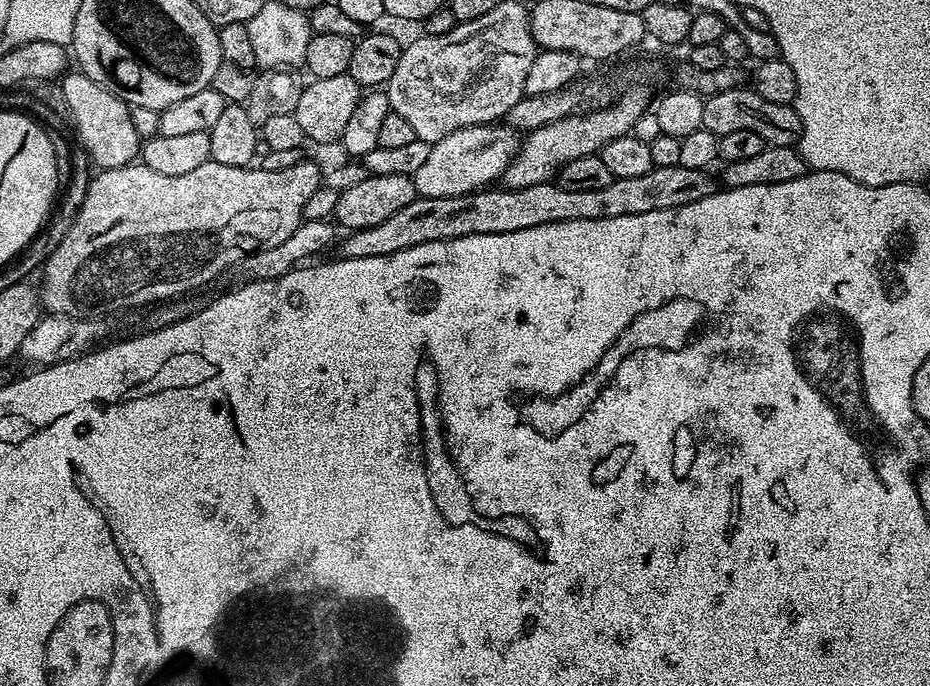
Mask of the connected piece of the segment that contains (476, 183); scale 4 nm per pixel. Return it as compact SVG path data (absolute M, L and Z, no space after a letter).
M496 122L454 130L454 134L448 134L446 138L432 145L424 165L415 171L412 179L417 195L442 198L467 196L481 191L503 177L506 166L512 163L520 148L520 141L521 137L516 129Z

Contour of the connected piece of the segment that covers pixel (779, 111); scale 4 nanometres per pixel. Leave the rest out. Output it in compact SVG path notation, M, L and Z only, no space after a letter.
M737 86L705 99L702 106L702 128L710 130L710 134L717 138L722 134L731 134L734 130L754 130L754 134L764 139L765 145L790 148L800 139L802 122L792 104L766 102L766 98L753 92L751 87Z

